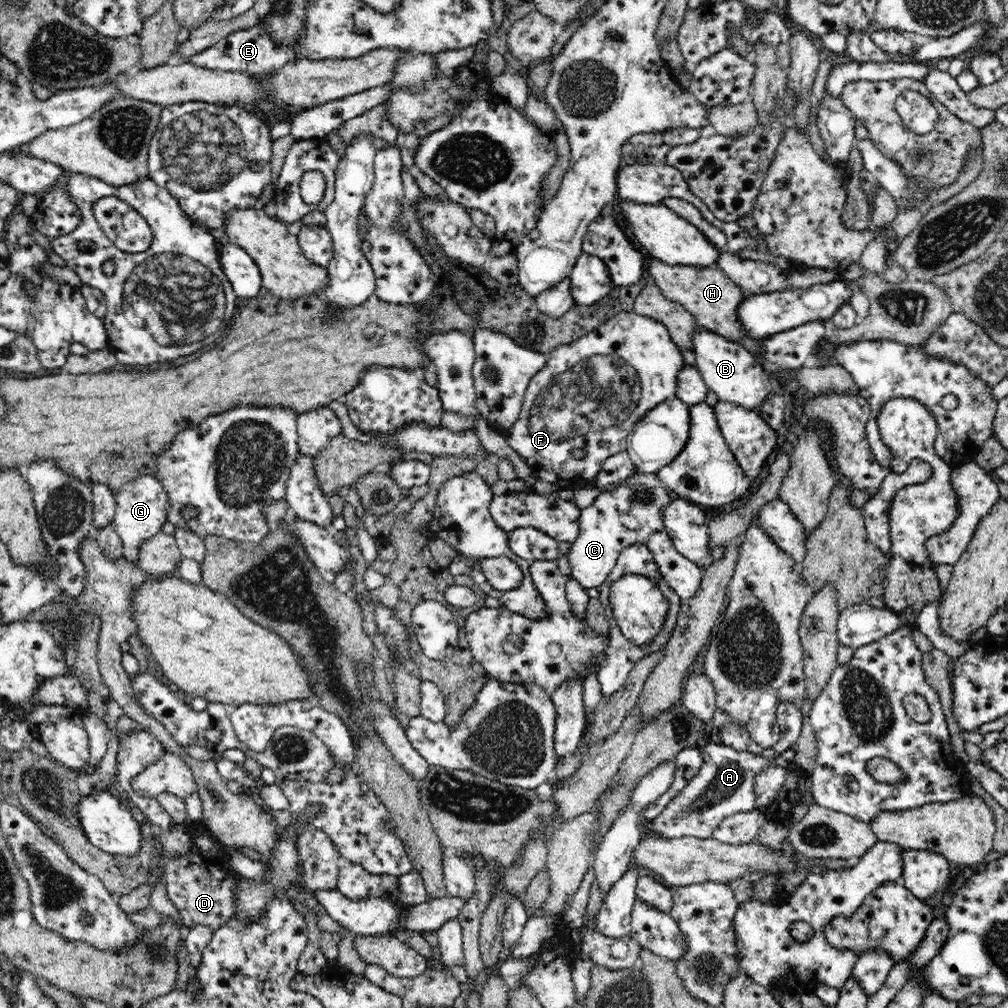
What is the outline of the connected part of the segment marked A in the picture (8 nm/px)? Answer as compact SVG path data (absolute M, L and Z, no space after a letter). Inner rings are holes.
M709 743L699 748L702 764L696 778L690 779L686 788L682 788L682 794L678 794L660 816L650 820L646 824L646 836L652 834L666 839L695 837L702 840L713 838L714 829L734 814L749 812L750 810L764 810L758 808L754 797L754 778L768 765L790 767L794 764L797 747L796 744L778 754L776 758L764 758L759 754L739 751L724 743Z

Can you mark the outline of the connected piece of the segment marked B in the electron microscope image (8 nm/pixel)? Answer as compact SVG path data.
M702 327L694 334L694 350L696 366L694 368L703 377L704 383L716 392L719 400L731 402L748 410L758 411L762 408L764 400L770 400L772 388L777 380L769 374L759 360L741 344L723 338Z

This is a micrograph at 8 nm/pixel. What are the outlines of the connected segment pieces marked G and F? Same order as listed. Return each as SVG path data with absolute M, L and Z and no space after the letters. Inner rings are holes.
M144 475L126 482L115 494L116 508L113 520L115 531L123 542L123 556L132 564L139 564L140 545L162 530L167 521L168 495L163 484L152 475Z
M635 312L616 314L579 340L546 354L546 366L526 388L522 414L504 434L507 444L523 458L536 477L558 489L584 484L593 486L602 462L627 448L634 424L658 403L676 397L677 377L686 366L680 350L661 322ZM572 450L586 451L586 454L574 458L570 454Z

